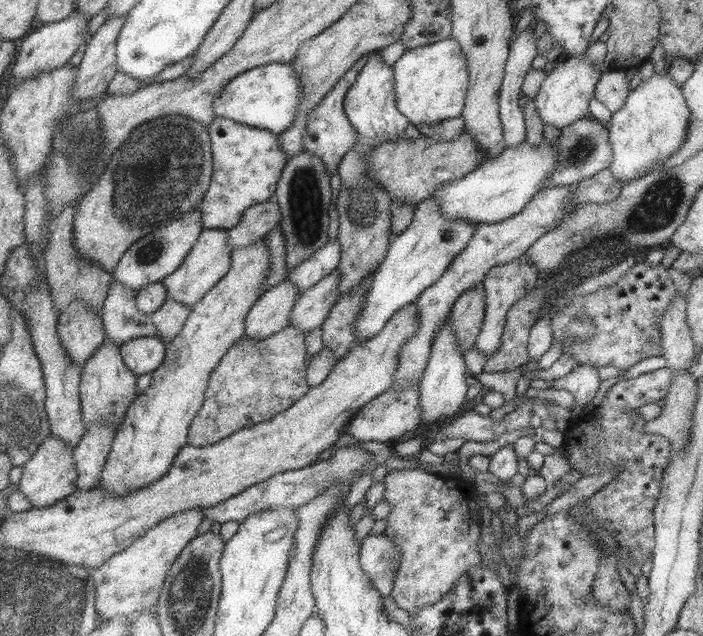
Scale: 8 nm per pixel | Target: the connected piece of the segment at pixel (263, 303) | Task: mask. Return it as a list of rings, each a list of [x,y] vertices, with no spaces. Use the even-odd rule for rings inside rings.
[[[288,280],[263,291],[245,315],[243,337],[261,340],[285,328],[299,294]]]

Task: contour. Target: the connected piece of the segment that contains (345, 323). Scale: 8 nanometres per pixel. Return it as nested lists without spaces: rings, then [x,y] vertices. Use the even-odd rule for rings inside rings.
[[[374,269],[367,274],[355,288],[338,296],[335,304],[330,308],[325,320],[321,323],[321,342],[327,347],[335,359],[335,363],[345,356],[353,344],[353,327],[357,319],[357,311],[363,305],[365,291],[369,287],[369,281],[373,279]]]

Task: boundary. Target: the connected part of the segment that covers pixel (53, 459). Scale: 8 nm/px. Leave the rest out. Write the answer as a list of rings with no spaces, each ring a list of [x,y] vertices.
[[[49,434],[37,450],[22,464],[22,475],[17,483],[17,490],[33,504],[35,508],[51,506],[57,500],[69,496],[76,490],[77,472],[73,462],[73,446],[65,444],[63,440],[57,440]]]

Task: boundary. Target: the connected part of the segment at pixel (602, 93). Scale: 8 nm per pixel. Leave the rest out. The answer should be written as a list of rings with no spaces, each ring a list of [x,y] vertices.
[[[625,69],[603,70],[594,88],[594,97],[611,112],[617,111],[627,100],[629,81]]]

